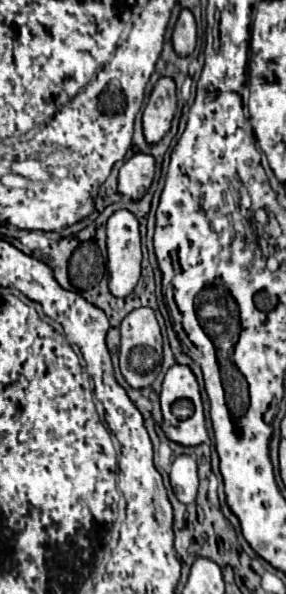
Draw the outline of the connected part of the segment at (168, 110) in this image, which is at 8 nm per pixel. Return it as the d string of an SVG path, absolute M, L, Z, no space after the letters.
M160 77L150 91L144 109L144 135L148 143L158 143L170 129L176 111L176 85L172 77Z

